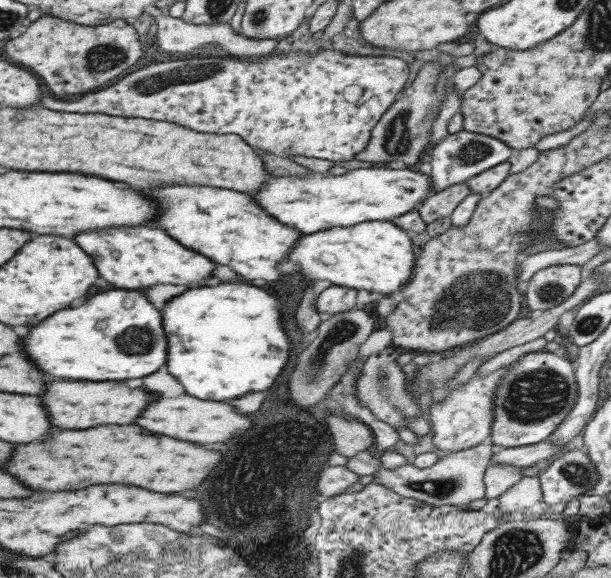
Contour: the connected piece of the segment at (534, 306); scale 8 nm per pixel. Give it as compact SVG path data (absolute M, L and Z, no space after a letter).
M573 264L552 265L537 270L526 283L524 298L528 310L535 315L566 300L581 283L584 273Z

